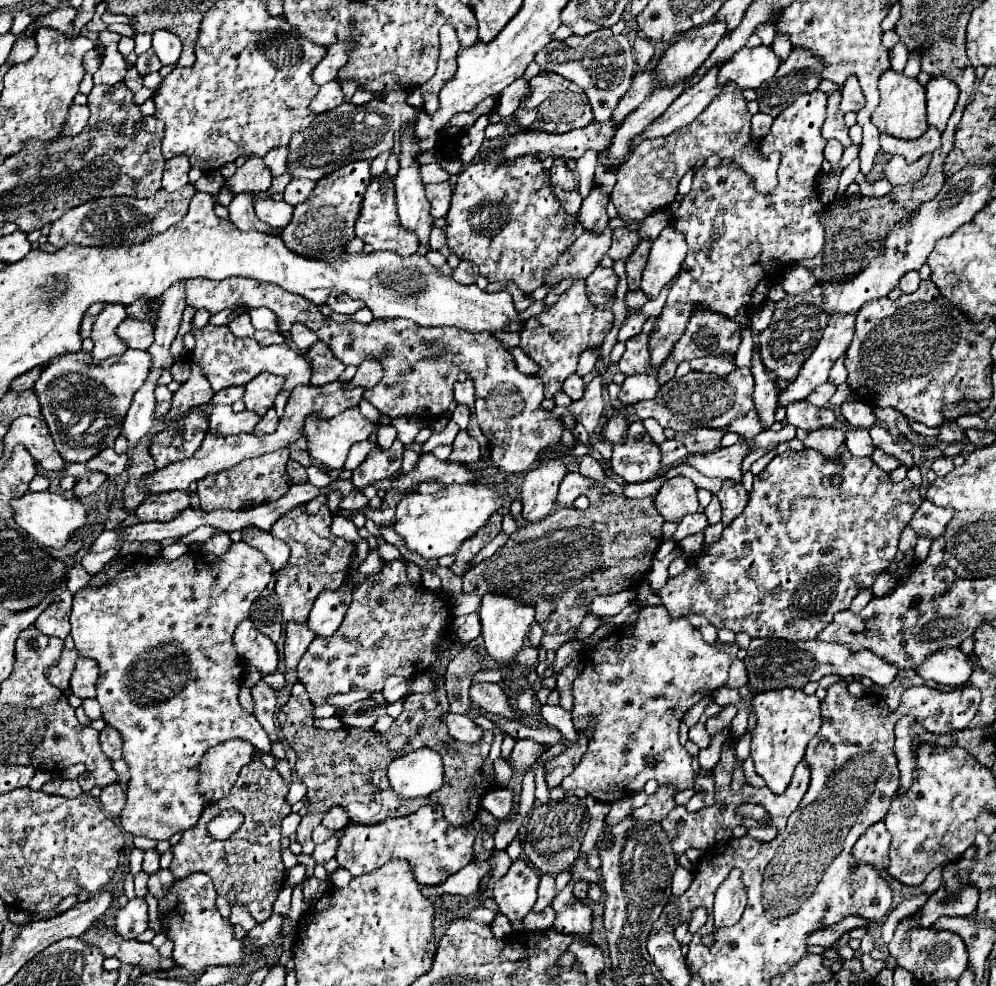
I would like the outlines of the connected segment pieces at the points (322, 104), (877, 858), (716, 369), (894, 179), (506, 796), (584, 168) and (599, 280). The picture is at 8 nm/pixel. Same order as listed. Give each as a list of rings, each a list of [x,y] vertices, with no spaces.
[[[330,81],[330,83],[320,87],[318,95],[310,103],[310,111],[324,113],[324,111],[330,111],[330,109],[334,109],[334,107],[338,107],[342,103],[344,103],[344,93],[342,93],[340,83],[338,81]]]
[[[880,821],[866,829],[866,833],[856,841],[854,855],[860,861],[866,861],[868,865],[876,867],[878,871],[886,871],[888,865],[888,849],[890,849],[890,833],[886,825]]]
[[[722,355],[722,357],[694,359],[694,361],[690,361],[690,369],[700,371],[700,373],[714,373],[718,377],[724,377],[724,375],[732,373],[736,369],[736,365],[734,365],[734,359],[728,359],[728,355]]]
[[[924,155],[920,157],[916,163],[908,163],[904,157],[892,157],[886,165],[884,165],[884,173],[886,179],[892,185],[904,185],[904,183],[914,183],[918,179],[922,179],[928,171],[932,155]]]
[[[492,789],[488,795],[482,799],[482,807],[490,811],[498,821],[506,821],[512,815],[512,805],[514,805],[514,791],[510,789]]]
[[[588,151],[584,153],[576,165],[578,165],[578,185],[580,185],[580,195],[582,197],[588,197],[590,193],[590,185],[592,185],[592,179],[594,179],[594,169],[596,169],[596,159],[598,155],[594,151]]]
[[[596,267],[592,275],[586,279],[586,293],[588,293],[590,303],[600,309],[610,309],[614,291],[616,291],[616,283],[618,283],[618,277],[614,269]]]

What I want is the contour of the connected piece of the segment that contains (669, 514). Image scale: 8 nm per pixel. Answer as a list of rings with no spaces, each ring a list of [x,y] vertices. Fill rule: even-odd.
[[[672,477],[668,479],[660,493],[654,499],[656,511],[666,519],[680,523],[684,515],[698,511],[698,497],[696,497],[696,485],[686,477]]]

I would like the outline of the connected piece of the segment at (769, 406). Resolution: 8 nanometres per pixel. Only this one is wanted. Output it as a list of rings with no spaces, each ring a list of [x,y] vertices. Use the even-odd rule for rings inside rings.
[[[754,347],[752,355],[752,375],[756,379],[754,389],[754,407],[760,411],[760,421],[770,427],[774,423],[774,409],[778,399],[778,385],[772,381],[772,377],[766,373],[766,367],[762,363],[762,357],[758,353],[758,347]]]

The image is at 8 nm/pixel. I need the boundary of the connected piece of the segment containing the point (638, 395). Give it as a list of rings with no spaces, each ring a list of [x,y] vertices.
[[[814,91],[808,95],[800,95],[788,109],[784,109],[772,123],[770,133],[758,143],[758,151],[762,155],[770,155],[772,151],[780,151],[780,169],[778,169],[778,185],[770,193],[758,193],[754,189],[754,181],[746,171],[740,171],[738,165],[714,167],[714,169],[698,169],[694,173],[694,183],[690,193],[682,199],[678,211],[674,213],[672,227],[686,237],[688,255],[684,259],[682,271],[670,287],[668,301],[656,319],[654,331],[650,333],[650,365],[652,369],[646,373],[628,375],[620,389],[620,403],[626,407],[636,405],[644,399],[654,399],[660,383],[658,383],[658,367],[670,357],[672,347],[684,335],[688,317],[694,309],[708,309],[712,313],[720,313],[728,319],[734,319],[740,325],[750,325],[752,311],[768,299],[768,287],[782,279],[782,271],[790,267],[790,263],[798,263],[802,259],[814,257],[824,247],[824,227],[820,225],[820,213],[824,205],[820,203],[816,177],[822,169],[824,161],[824,145],[822,125],[826,119],[826,93]]]

